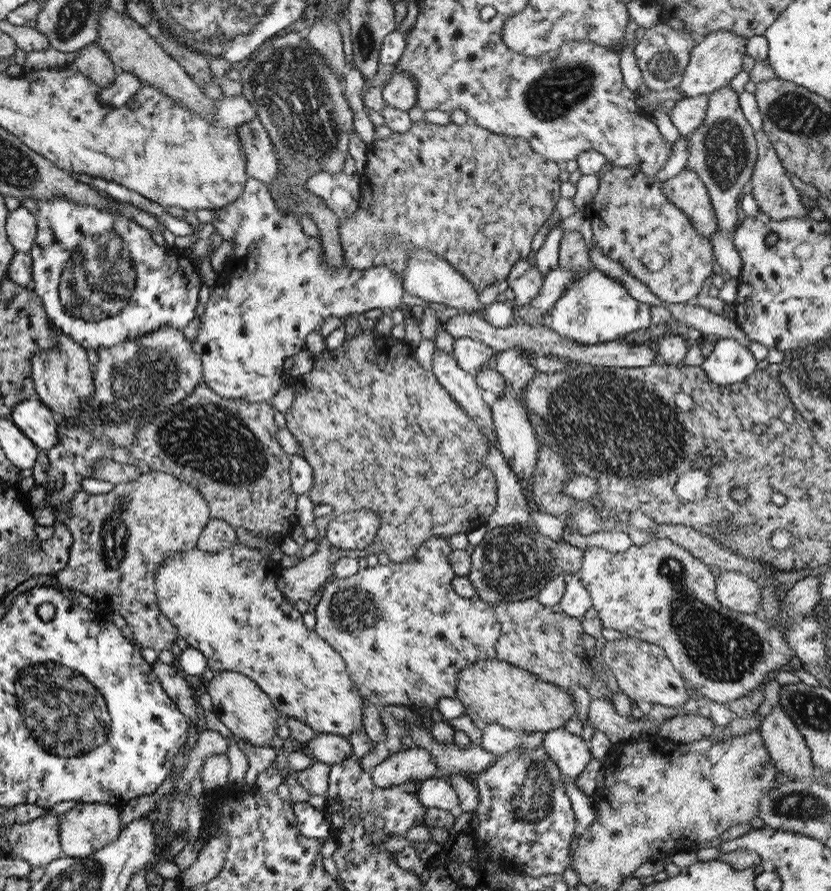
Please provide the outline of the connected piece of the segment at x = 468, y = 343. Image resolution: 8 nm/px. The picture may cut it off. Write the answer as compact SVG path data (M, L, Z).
M457 338L452 345L452 357L461 370L474 374L495 356L495 352L482 342L469 338Z

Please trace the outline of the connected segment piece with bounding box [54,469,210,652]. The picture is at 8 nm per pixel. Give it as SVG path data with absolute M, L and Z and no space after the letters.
M142 469L137 480L113 484L113 489L108 493L95 495L82 490L76 492L70 504L55 514L55 520L67 526L67 532L72 538L68 561L54 574L58 584L63 588L79 590L81 594L96 601L101 608L117 612L133 632L138 647L158 652L169 650L178 632L157 606L154 576L160 564L166 560L165 554L196 548L197 538L210 519L206 503L186 482L165 472Z

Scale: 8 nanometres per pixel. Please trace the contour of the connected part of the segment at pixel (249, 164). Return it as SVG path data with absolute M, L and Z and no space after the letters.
M254 118L236 126L238 145L245 155L245 174L247 178L254 178L262 183L276 180L278 175L278 158L272 149L267 131Z

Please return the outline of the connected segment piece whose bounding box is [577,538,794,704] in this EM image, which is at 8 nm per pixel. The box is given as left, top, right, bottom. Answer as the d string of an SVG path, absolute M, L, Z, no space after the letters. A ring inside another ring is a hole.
M658 538L643 545L632 545L629 549L621 553L611 553L603 550L598 546L589 546L582 552L582 561L579 571L577 572L580 583L587 590L590 596L590 603L597 611L598 617L601 620L603 628L609 628L620 633L627 634L629 637L635 637L645 642L653 643L661 647L668 656L670 663L674 669L680 674L683 679L685 688L695 690L697 696L702 694L705 698L721 704L735 700L740 696L746 695L752 689L757 688L758 684L763 682L763 675L770 670L777 670L787 662L794 662L793 651L788 647L788 644L783 640L780 630L773 627L767 620L762 619L760 615L742 614L737 611L726 609L725 606L716 602L714 593L715 577L711 574L709 568L701 559L694 557L691 553L685 551L677 544L673 544L667 538Z

